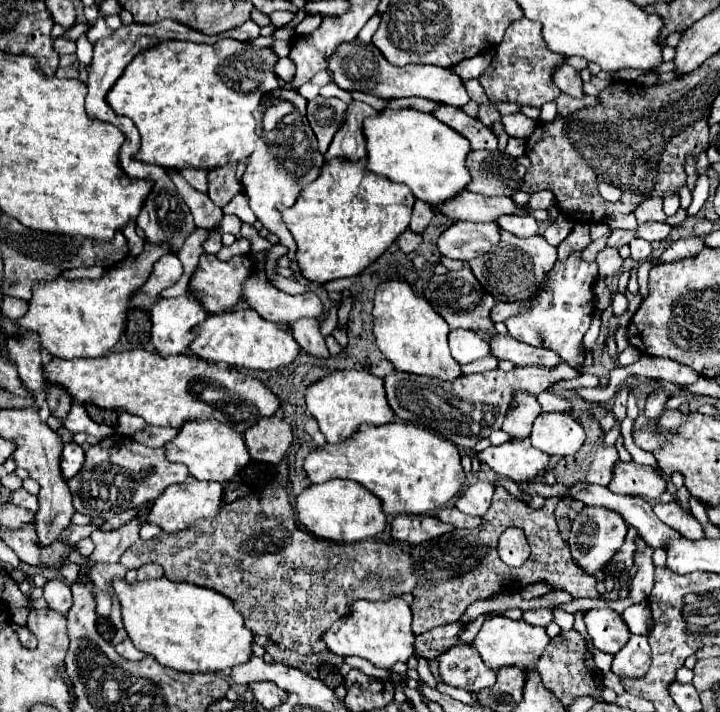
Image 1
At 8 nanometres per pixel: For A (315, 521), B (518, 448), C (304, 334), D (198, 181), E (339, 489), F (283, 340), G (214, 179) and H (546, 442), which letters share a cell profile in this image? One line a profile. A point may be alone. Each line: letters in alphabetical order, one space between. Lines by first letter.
A E
B
C
D
F
G
H

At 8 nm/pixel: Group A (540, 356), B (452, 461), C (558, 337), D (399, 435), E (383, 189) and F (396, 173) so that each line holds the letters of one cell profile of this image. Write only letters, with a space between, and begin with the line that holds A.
A
B D
C
E
F

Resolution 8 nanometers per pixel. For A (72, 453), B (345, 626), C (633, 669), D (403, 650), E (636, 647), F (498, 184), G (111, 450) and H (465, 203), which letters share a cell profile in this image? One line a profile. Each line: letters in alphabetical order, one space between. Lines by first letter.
A
B D
C E
F
G
H

